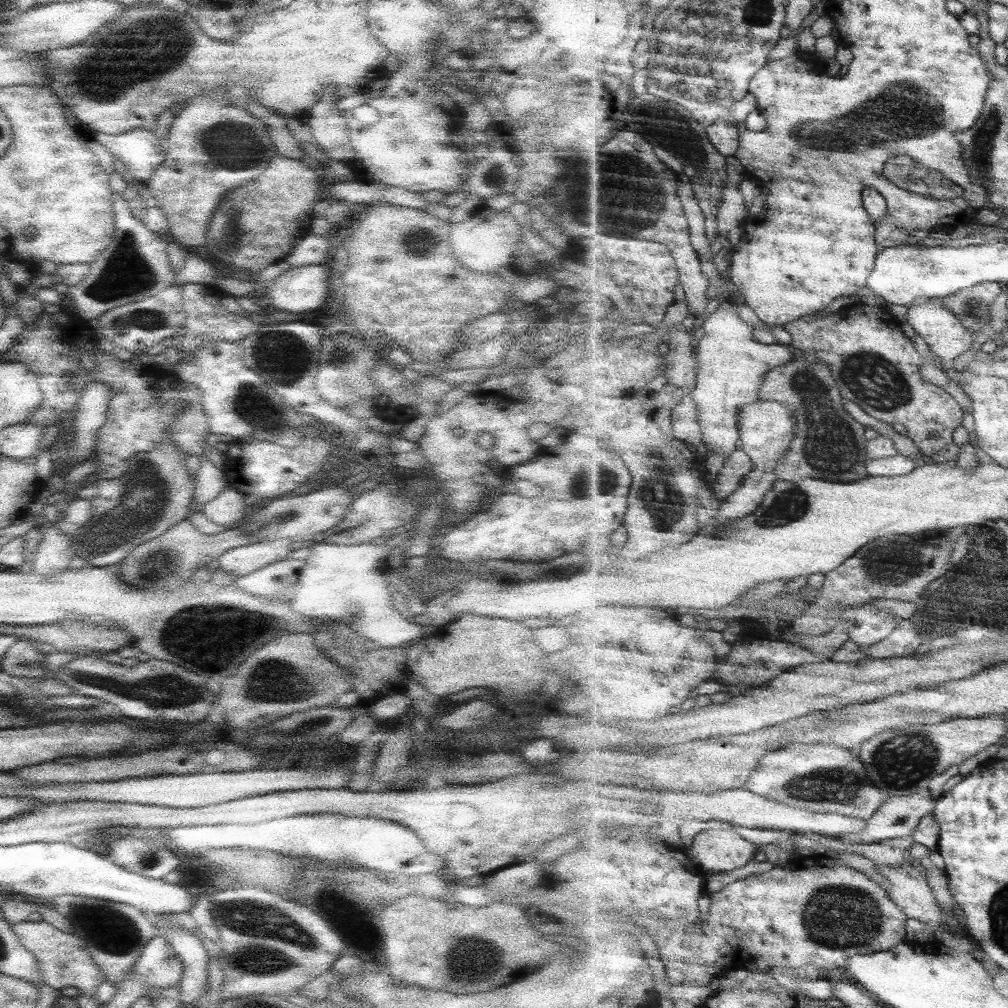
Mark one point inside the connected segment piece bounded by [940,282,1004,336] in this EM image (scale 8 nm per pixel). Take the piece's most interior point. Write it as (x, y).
(972, 305)

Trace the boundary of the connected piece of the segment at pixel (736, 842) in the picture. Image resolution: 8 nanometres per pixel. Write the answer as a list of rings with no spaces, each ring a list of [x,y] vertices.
[[[708,829],[695,837],[688,856],[704,871],[720,874],[750,864],[754,856],[761,856],[762,847],[746,840],[735,829]]]

